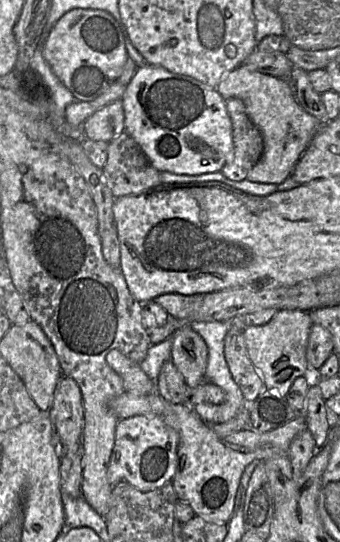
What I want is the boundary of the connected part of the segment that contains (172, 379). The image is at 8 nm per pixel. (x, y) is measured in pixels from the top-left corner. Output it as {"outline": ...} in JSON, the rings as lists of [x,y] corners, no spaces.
{"outline":[[[171,359],[166,360],[156,381],[158,394],[174,404],[189,404],[190,389]]]}

